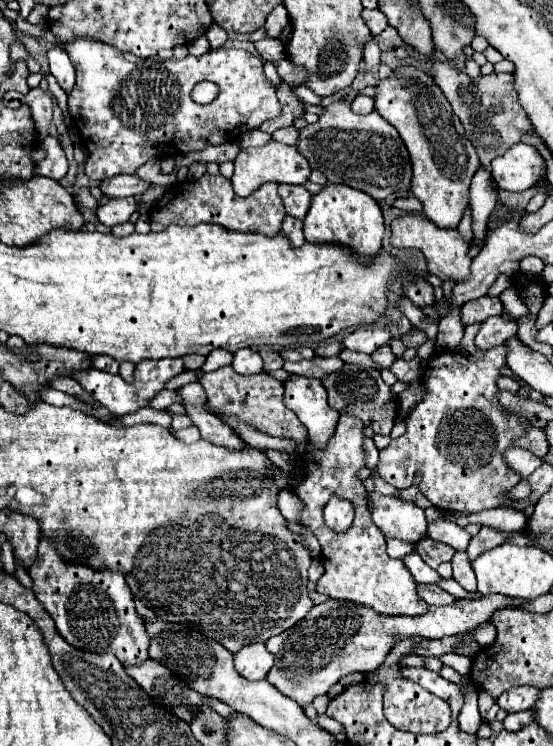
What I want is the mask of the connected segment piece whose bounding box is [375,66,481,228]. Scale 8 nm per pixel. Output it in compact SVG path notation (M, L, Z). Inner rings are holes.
M401 66L395 70L395 74L387 80L377 80L377 98L375 98L375 110L391 124L397 128L401 134L409 156L413 164L413 182L411 182L411 192L413 196L423 204L423 212L427 218L431 218L439 228L457 228L465 208L469 206L469 182L473 174L479 170L479 156L471 142L465 136L465 130L459 122L455 120L451 104L447 104L447 98L443 92L439 92L439 86L431 82L431 76L425 74L423 70L417 70L413 66Z

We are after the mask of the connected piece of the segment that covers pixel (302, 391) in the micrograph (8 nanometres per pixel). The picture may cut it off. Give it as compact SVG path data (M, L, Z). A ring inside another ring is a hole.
M289 374L283 386L285 406L293 410L303 426L309 430L309 440L319 446L327 444L327 440L335 432L339 412L335 412L327 404L327 392L321 380Z

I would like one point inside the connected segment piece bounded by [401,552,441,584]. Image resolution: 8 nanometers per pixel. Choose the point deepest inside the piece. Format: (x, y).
(419, 570)

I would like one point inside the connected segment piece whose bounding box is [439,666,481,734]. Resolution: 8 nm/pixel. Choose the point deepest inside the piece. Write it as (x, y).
(469, 719)

